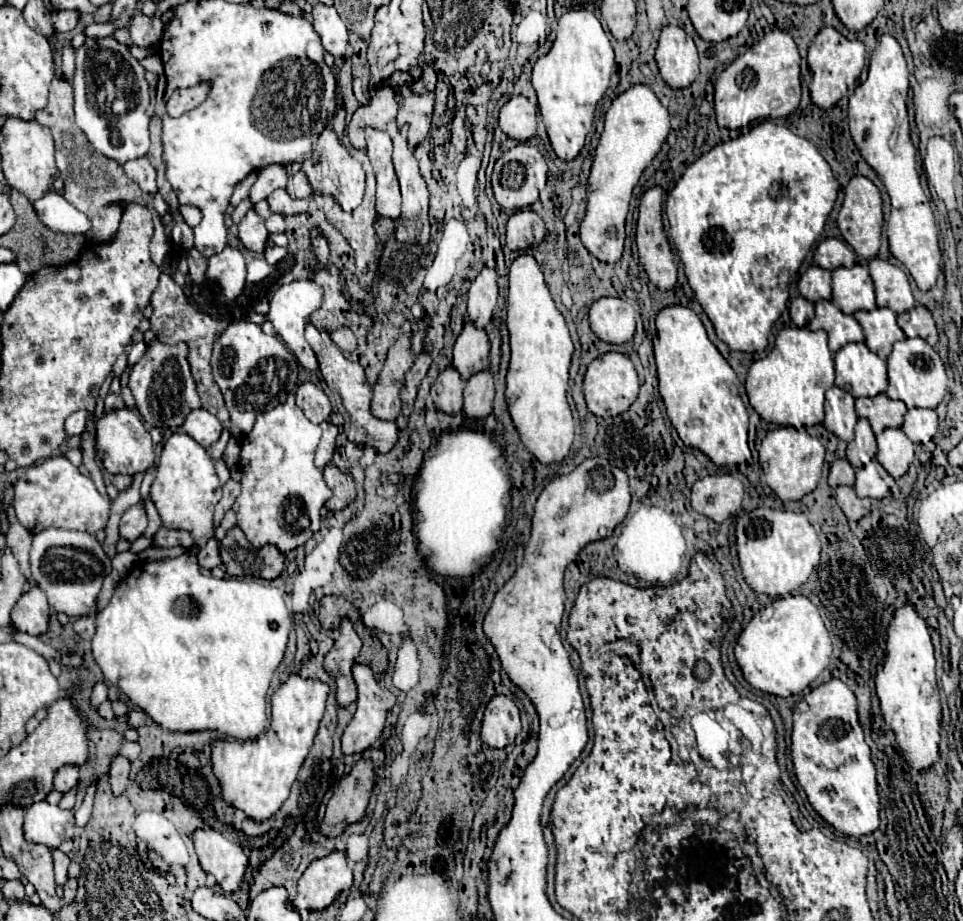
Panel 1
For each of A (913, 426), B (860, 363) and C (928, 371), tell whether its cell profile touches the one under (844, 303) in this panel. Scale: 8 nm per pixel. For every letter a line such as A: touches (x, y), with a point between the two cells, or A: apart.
A: apart
B: apart
C: apart

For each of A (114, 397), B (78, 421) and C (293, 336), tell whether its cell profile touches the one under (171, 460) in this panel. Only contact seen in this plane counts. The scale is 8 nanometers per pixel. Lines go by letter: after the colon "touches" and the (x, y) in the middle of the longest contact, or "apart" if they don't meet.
A: apart
B: apart
C: apart

